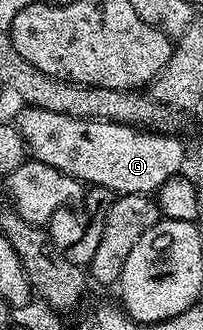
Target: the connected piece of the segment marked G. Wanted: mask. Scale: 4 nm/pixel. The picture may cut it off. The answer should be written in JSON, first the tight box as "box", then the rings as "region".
{"box":[17,106,183,195],"region":[[[36,106],[20,111],[17,125],[34,161],[57,168],[84,184],[110,190],[112,195],[154,195],[182,171],[183,142],[175,134],[101,122],[98,118],[74,118]]]}

